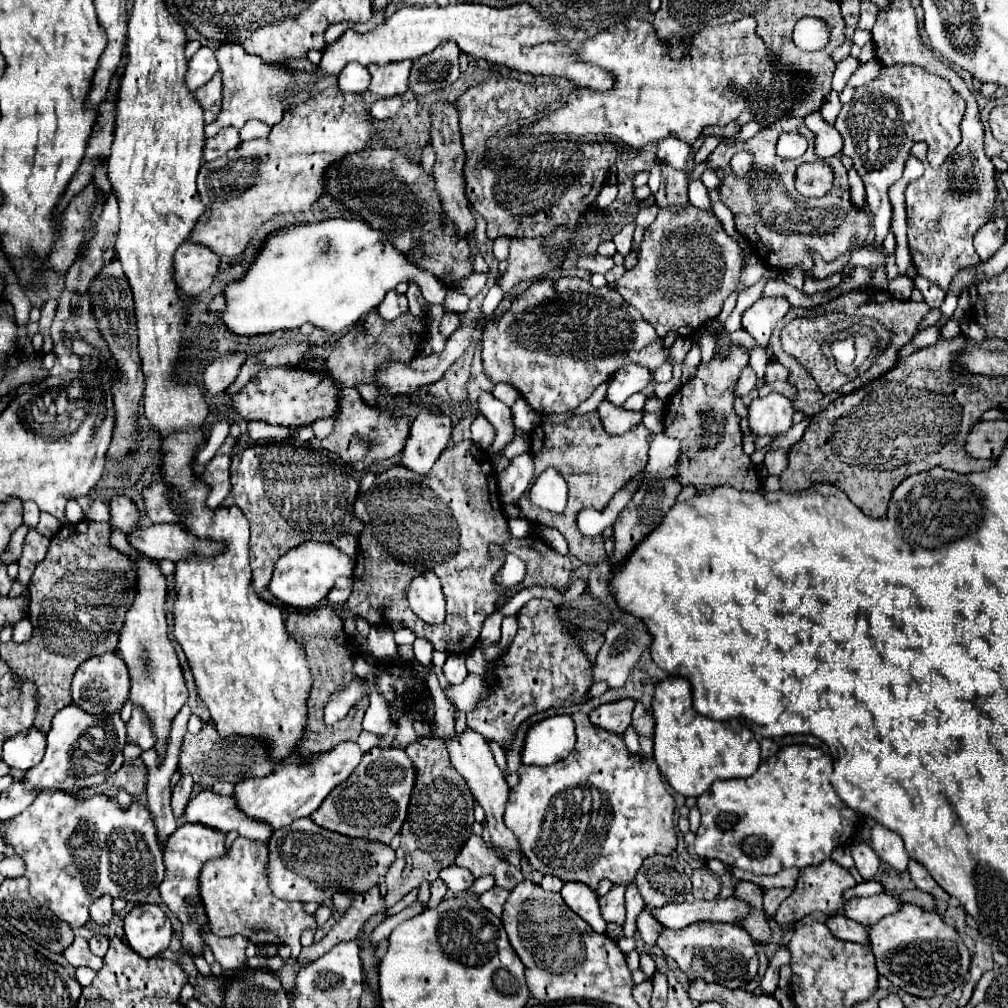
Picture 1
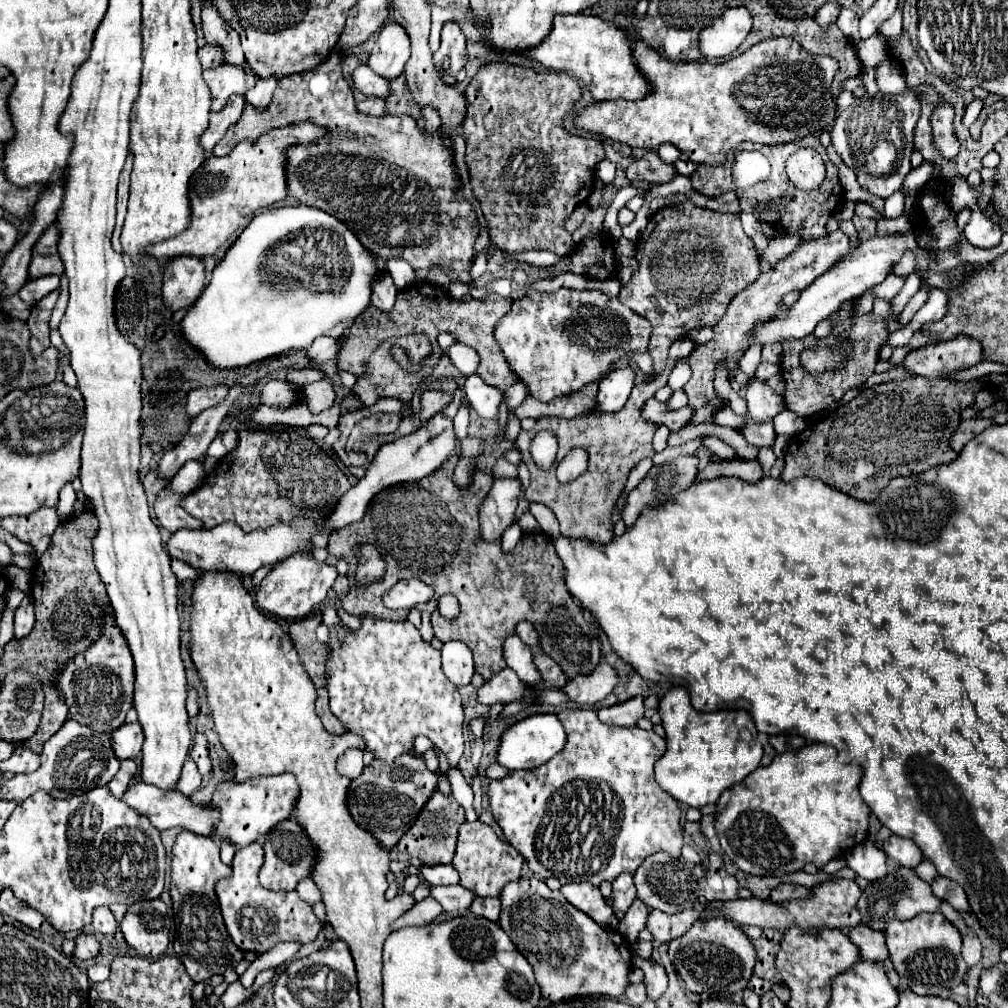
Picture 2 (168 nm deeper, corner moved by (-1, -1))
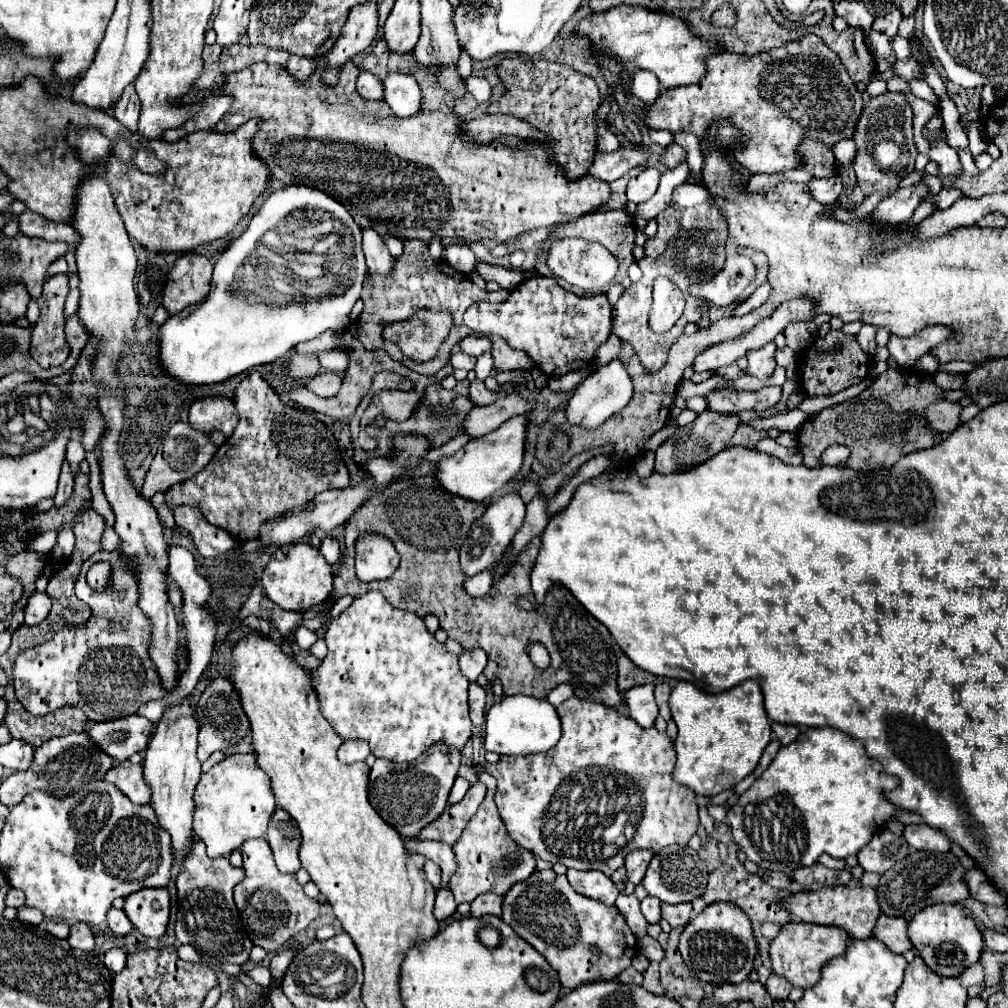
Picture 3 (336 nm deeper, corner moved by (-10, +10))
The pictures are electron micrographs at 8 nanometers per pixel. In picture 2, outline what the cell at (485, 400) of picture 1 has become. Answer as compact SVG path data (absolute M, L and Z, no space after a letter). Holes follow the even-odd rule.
M469 375L463 383L463 391L469 405L477 411L479 417L485 417L485 419L497 417L499 401L503 397L499 389L491 389L487 383L483 383L479 375Z

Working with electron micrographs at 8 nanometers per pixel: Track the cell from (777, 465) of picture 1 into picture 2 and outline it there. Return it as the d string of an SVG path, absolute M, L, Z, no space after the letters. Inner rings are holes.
M751 417L745 419L745 425L739 429L739 433L747 439L747 443L763 447L763 445L773 445L775 443L775 429L773 423L757 423Z

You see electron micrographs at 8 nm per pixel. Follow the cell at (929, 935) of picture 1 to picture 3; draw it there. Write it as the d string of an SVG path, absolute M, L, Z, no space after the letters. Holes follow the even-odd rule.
M936 904L916 912L908 924L908 938L928 968L942 976L960 976L968 966L978 962L984 948L976 922L964 914L960 904Z

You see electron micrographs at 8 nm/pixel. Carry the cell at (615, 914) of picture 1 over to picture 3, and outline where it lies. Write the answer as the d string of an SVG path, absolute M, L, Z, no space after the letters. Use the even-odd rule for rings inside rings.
M634 850L626 856L626 862L624 862L626 876L634 886L642 884L642 878L646 874L646 868L648 868L652 856L654 856L652 850Z

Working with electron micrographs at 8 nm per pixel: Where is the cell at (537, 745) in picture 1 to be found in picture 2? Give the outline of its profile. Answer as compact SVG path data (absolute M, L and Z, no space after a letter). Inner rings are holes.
M531 715L527 719L521 719L517 723L513 723L511 727L507 727L501 735L501 743L497 749L497 763L503 765L509 771L517 771L517 769L535 769L543 763L549 761L551 755L557 755L563 745L567 741L565 729L561 725L561 721L557 719L557 715Z

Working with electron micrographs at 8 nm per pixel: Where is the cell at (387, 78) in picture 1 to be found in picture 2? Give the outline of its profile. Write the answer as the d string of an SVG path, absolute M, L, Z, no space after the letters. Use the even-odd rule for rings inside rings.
M389 19L379 33L379 39L371 51L367 65L381 77L393 79L403 73L407 59L409 59L409 35L399 23Z

